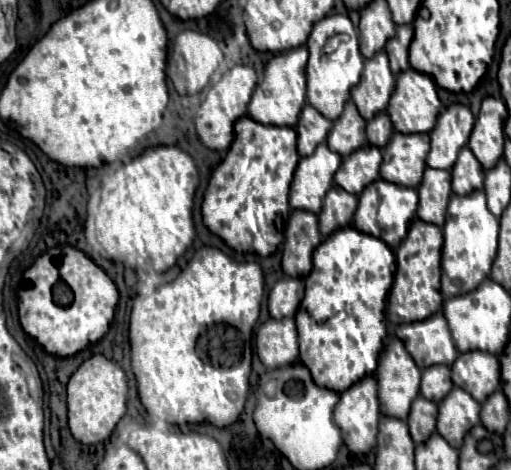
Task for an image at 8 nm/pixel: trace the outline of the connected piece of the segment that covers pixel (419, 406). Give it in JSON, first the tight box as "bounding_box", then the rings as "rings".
{"bounding_box":[407,395,439,443],"rings":[[[419,395],[419,401],[415,401],[415,405],[411,405],[407,425],[409,425],[409,433],[415,443],[423,443],[431,437],[431,433],[435,431],[435,425],[437,425],[437,413],[439,413],[437,405],[433,401],[427,401],[421,395]]]}

